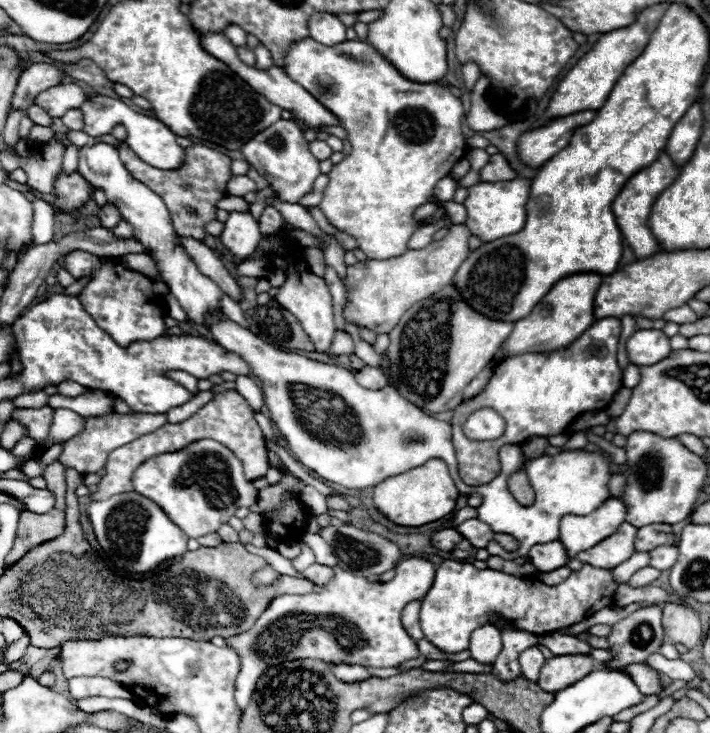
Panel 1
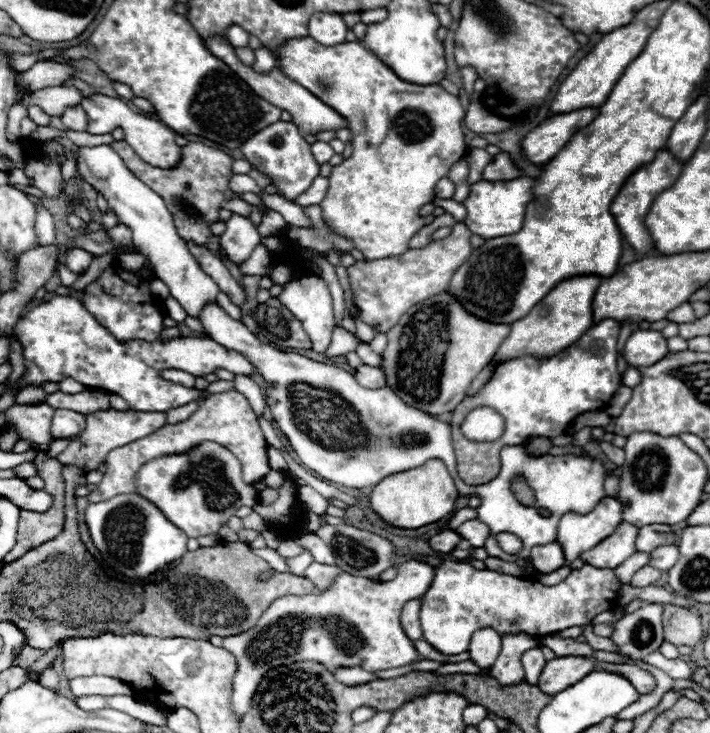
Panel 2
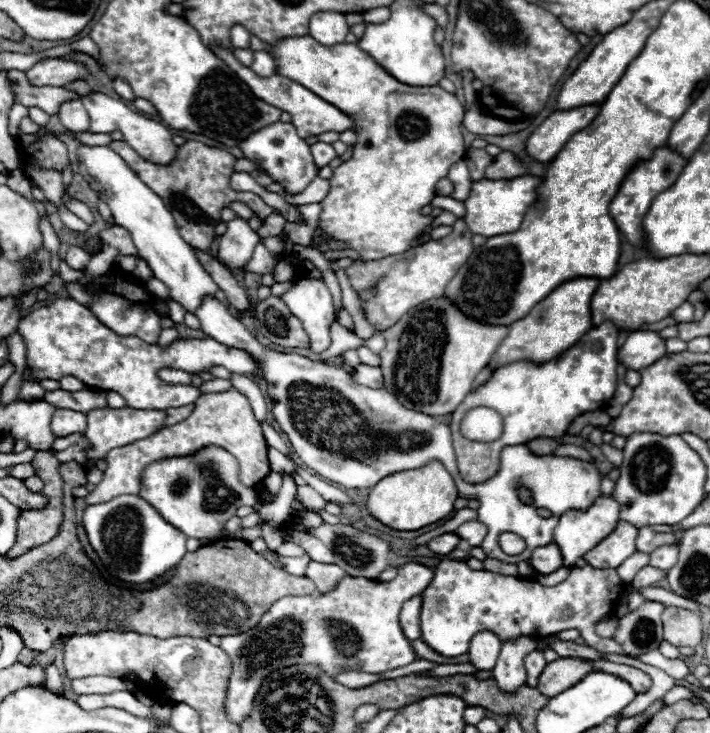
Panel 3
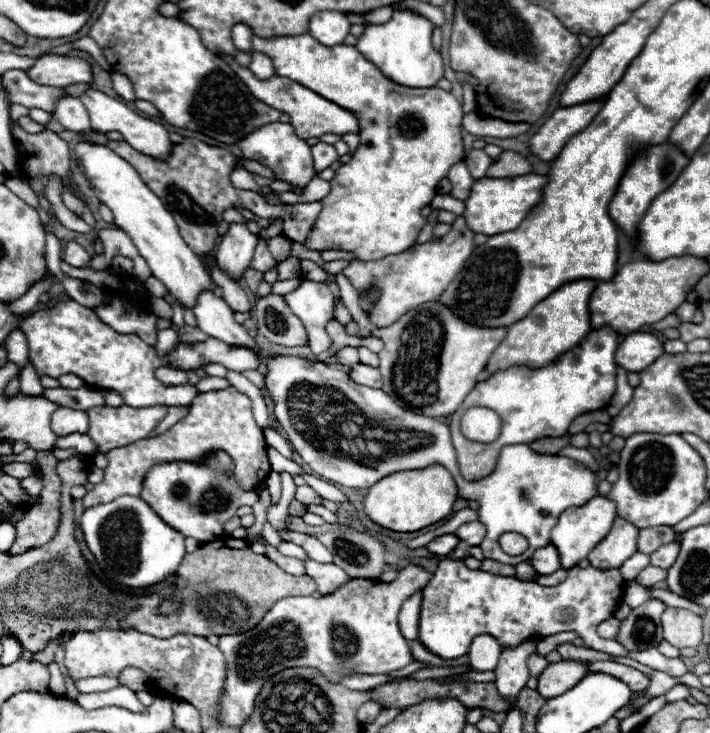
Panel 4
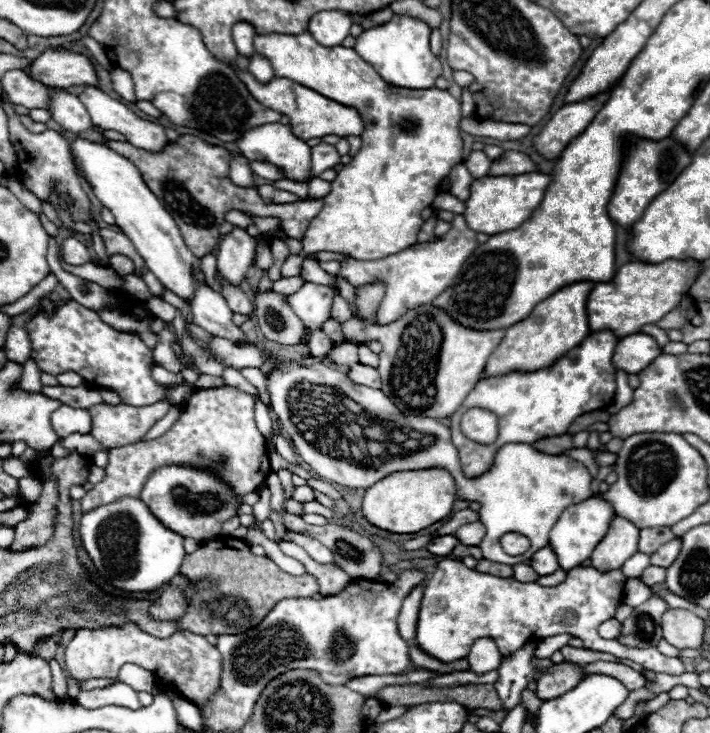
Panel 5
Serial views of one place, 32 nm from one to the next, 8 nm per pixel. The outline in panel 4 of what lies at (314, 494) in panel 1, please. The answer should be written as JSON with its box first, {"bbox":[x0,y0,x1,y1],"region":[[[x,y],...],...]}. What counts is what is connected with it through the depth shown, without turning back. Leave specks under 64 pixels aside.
{"bbox":[294,486,320,504],"region":[[[298,486],[294,498],[302,504],[320,504],[320,496],[310,486]]]}

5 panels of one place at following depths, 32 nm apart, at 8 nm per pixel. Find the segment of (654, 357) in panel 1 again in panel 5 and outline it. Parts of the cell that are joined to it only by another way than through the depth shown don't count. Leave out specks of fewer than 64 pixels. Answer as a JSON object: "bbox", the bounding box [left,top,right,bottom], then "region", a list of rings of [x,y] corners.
{"bbox":[612,332,662,374],"region":[[[642,332],[630,334],[618,340],[614,348],[614,356],[612,356],[612,366],[616,370],[624,370],[626,374],[638,374],[660,354],[662,350],[656,346],[654,338]]]}

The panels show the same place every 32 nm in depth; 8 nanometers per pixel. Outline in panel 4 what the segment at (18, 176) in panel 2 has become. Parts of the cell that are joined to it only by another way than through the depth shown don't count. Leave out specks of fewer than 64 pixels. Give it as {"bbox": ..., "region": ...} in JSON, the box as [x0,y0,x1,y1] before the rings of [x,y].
{"bbox":[6,176,38,208],"region":[[[14,176],[14,178],[8,178],[6,180],[6,186],[16,194],[16,196],[20,196],[28,206],[32,206],[32,208],[38,208],[38,196],[30,190],[30,186],[22,180],[22,178],[18,178],[18,176]]]}

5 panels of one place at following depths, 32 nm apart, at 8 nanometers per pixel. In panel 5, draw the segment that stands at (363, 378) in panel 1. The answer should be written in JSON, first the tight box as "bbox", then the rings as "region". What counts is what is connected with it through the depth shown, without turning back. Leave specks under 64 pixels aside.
{"bbox":[348,364,380,388],"region":[[[352,364],[348,370],[348,378],[356,384],[364,384],[370,388],[380,388],[380,374],[376,368],[370,368],[366,364]]]}

